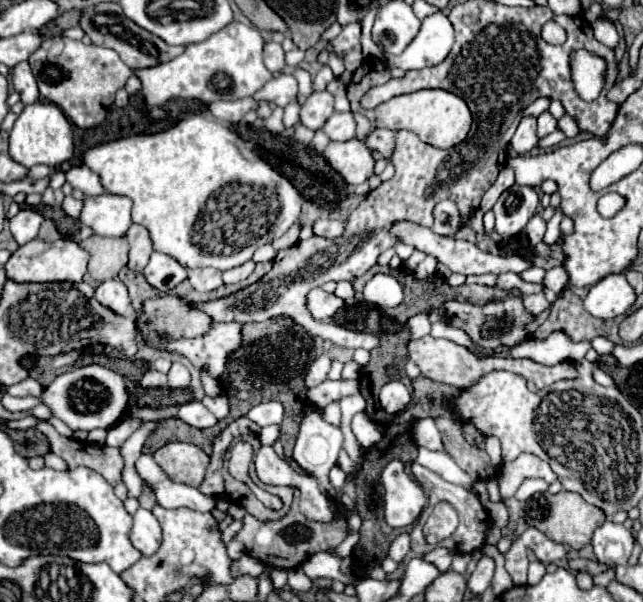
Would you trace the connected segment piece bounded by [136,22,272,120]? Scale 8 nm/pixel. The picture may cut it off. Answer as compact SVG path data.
M230 22L208 40L186 46L186 50L174 60L158 64L154 68L136 70L136 76L142 80L142 94L150 118L164 118L162 104L172 98L196 98L202 102L216 102L254 96L268 80L272 80L272 72L262 62L262 46L264 38L254 26L250 28L240 22Z

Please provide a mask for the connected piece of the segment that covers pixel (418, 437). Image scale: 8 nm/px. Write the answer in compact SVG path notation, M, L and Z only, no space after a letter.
M424 418L424 420L416 420L414 428L412 428L412 436L416 440L418 446L424 446L428 450L444 450L442 446L442 436L434 424L432 418Z

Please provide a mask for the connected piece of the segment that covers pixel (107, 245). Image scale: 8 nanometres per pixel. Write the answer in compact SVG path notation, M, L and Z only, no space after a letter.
M90 236L82 240L80 246L90 254L88 272L96 282L116 278L118 272L128 264L128 240L122 238L104 238Z

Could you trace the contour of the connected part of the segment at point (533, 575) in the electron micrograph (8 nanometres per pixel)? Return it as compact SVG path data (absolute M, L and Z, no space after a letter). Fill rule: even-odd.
M540 560L530 562L530 570L528 570L528 584L538 584L538 580L542 580L542 576L546 574L546 566Z

